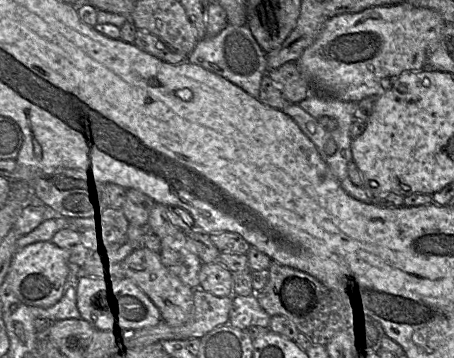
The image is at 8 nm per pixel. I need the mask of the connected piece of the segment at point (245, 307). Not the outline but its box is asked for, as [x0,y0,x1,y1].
[228,295,271,330]

